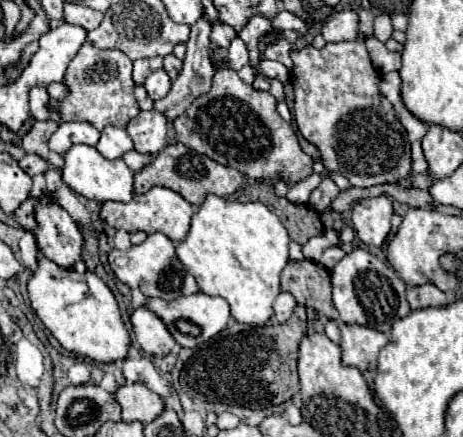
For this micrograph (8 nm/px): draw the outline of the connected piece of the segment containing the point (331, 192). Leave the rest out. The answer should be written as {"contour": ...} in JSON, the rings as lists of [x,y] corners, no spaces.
{"contour":[[[323,177],[321,185],[311,193],[307,205],[321,215],[323,211],[329,211],[329,209],[331,209],[331,201],[333,201],[337,195],[339,195],[339,187],[337,187],[329,177]]]}

